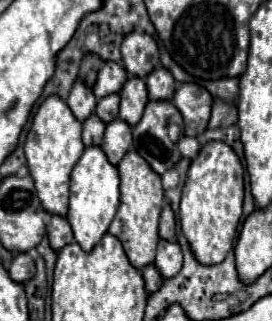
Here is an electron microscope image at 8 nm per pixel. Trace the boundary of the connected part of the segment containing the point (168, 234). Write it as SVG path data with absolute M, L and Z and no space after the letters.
M165 201L163 211L161 211L161 221L159 221L159 235L163 239L173 239L175 237L175 213L169 205L169 201Z

